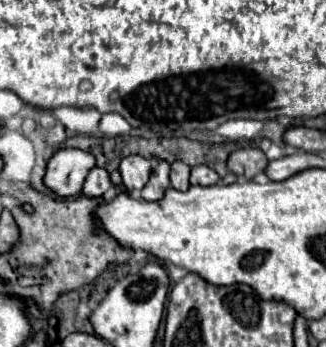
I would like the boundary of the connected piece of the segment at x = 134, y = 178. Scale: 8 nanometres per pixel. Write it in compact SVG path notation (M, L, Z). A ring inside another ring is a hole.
M129 155L121 161L119 171L127 189L143 189L151 175L151 161L143 155Z

